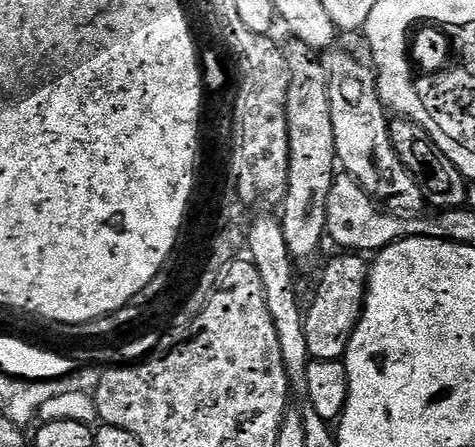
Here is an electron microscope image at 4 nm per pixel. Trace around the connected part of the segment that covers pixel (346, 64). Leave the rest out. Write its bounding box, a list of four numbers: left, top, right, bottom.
[321,50,427,216]

